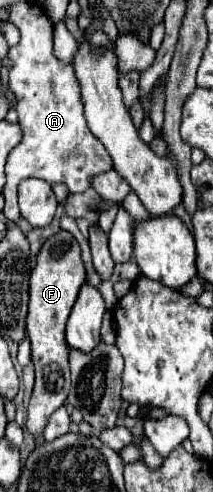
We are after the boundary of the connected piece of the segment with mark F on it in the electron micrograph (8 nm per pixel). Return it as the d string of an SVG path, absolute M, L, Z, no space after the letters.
M58 231L46 239L36 257L36 267L30 273L30 301L26 333L32 343L32 363L36 369L36 385L28 405L26 429L36 441L44 441L42 433L50 415L64 405L70 391L70 369L68 369L68 343L66 343L66 321L74 307L78 289L86 281L84 263L80 259L80 247L68 231Z

